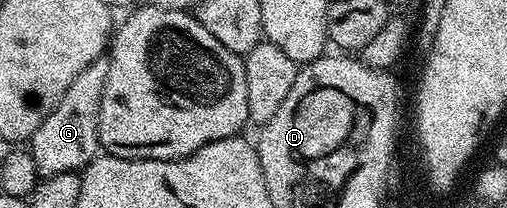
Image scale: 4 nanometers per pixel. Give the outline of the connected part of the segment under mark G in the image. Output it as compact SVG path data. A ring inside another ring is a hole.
M107 58L93 60L89 68L84 68L77 75L77 80L65 88L65 96L45 116L35 133L29 139L29 149L37 164L40 178L61 176L82 171L100 153L99 113L101 112L101 96L105 92L105 80L109 72Z

